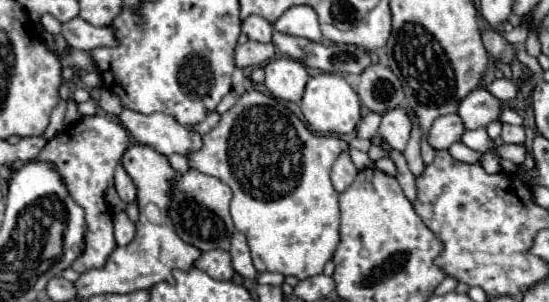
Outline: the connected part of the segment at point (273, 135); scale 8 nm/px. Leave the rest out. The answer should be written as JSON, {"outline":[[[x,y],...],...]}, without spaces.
{"outline":[[[254,89],[242,93],[236,105],[222,115],[218,127],[202,135],[202,139],[204,147],[188,155],[190,167],[220,179],[232,189],[232,221],[236,231],[246,235],[258,273],[272,271],[298,279],[320,275],[340,243],[338,193],[330,183],[330,169],[336,157],[348,151],[348,143],[338,137],[316,135],[282,101]]]}

